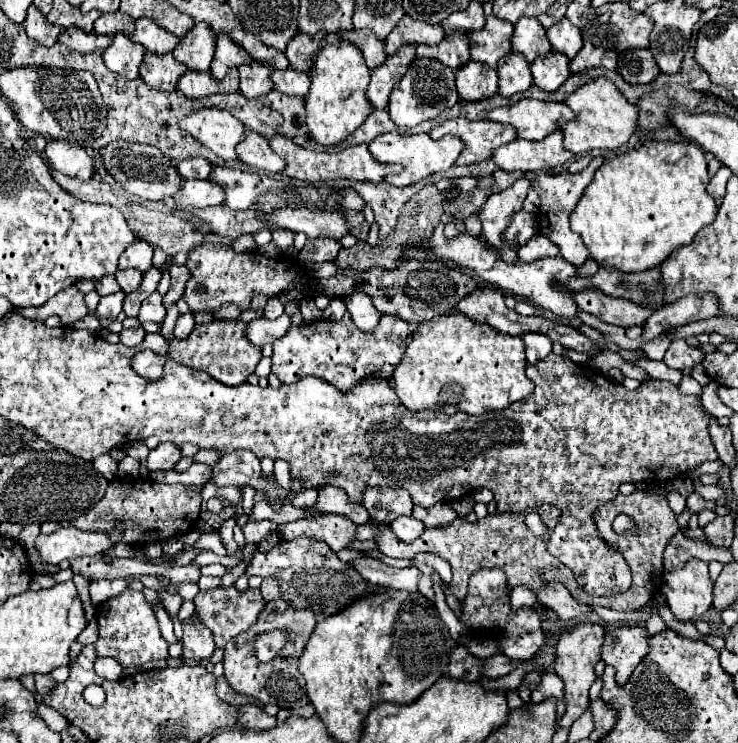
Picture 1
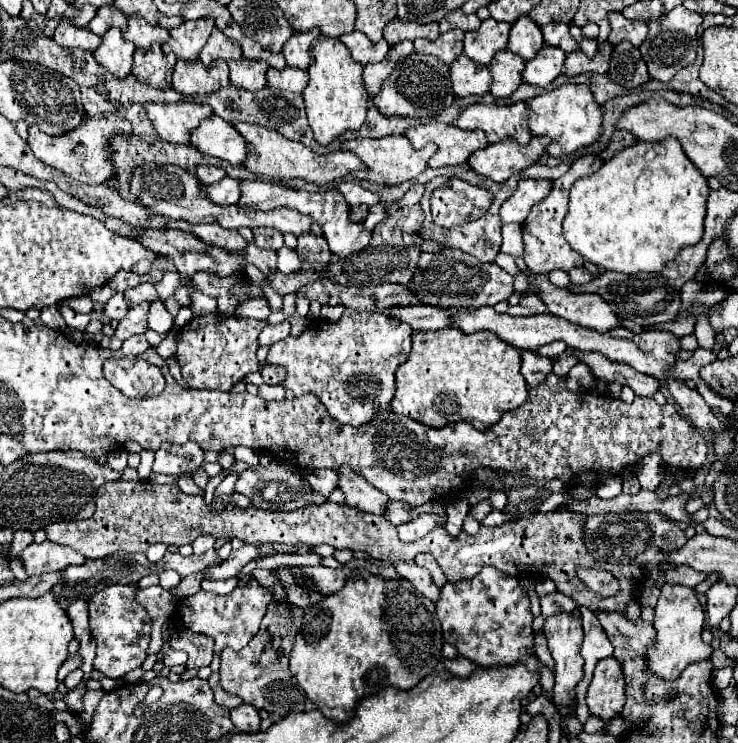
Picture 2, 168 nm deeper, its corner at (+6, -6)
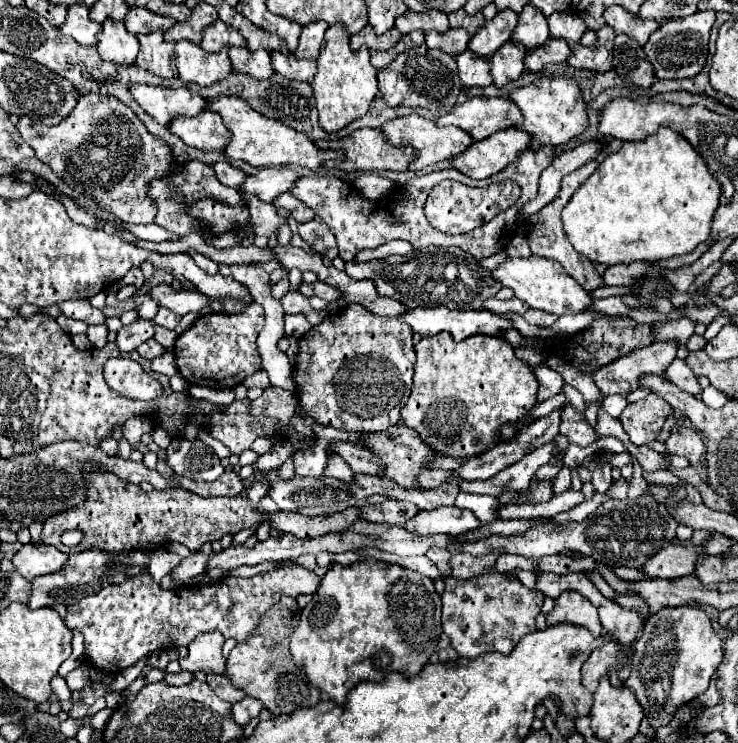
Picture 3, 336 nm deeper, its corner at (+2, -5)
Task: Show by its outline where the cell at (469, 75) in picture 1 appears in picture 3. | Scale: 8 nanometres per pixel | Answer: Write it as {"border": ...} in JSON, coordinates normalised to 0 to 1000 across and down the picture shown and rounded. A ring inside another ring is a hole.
{"border":[[[627,69],[617,74],[617,82],[622,87],[622,104],[630,117],[660,117],[665,114],[665,87],[654,77],[644,74],[641,69]]]}

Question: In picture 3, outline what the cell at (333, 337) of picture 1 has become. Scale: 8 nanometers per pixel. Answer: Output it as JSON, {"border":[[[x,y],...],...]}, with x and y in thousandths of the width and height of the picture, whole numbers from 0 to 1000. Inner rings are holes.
{"border":[[[467,410],[454,424],[443,424],[430,440],[405,456],[405,480],[400,491],[405,494],[400,502],[400,515],[405,521],[405,542],[413,559],[454,577],[516,583],[533,572],[541,572],[543,550],[560,521],[560,445],[549,437],[549,432],[511,427],[489,410]]]}

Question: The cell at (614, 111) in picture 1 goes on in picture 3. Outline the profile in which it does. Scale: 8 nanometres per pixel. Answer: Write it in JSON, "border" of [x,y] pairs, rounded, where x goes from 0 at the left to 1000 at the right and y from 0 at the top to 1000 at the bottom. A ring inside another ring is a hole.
{"border":[[[736,104],[720,114],[701,117],[690,125],[690,133],[706,147],[709,166],[703,174],[714,176],[720,182],[717,198],[728,201],[733,195],[766,195],[779,182],[795,174],[795,157],[793,157],[793,136],[787,131],[785,117],[771,104]]]}

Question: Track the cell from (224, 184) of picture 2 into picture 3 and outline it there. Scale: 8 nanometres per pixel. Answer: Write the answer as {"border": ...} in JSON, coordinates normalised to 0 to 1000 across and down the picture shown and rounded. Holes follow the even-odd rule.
{"border":[[[364,225],[364,227],[354,227],[348,236],[335,238],[332,249],[327,249],[324,254],[329,260],[346,262],[354,271],[367,273],[373,265],[394,257],[400,252],[402,241],[405,241],[405,236],[397,227]]]}

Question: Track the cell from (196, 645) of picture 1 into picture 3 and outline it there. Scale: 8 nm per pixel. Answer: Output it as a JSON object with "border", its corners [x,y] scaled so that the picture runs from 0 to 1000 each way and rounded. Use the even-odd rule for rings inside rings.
{"border":[[[294,849],[275,852],[253,871],[243,873],[243,892],[251,903],[267,906],[305,906],[305,884],[299,879],[305,857]]]}

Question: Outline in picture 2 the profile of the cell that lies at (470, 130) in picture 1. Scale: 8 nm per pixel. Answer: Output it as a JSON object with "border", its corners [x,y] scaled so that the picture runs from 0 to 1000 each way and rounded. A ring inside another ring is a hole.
{"border":[[[568,167],[549,178],[562,199],[573,199],[579,191],[595,197],[595,205],[581,215],[581,226],[630,221],[646,202],[663,197],[654,175],[622,175],[614,167]]]}

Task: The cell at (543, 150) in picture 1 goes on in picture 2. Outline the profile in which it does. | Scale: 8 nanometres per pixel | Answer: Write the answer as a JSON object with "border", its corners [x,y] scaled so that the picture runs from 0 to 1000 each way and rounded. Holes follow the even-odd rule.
{"border":[[[733,183],[722,186],[714,197],[703,197],[701,191],[663,194],[663,199],[644,205],[636,213],[636,221],[644,231],[649,231],[671,245],[684,245],[698,231],[706,231],[709,226],[728,221],[741,207],[744,194],[747,194],[747,188],[733,186]]]}

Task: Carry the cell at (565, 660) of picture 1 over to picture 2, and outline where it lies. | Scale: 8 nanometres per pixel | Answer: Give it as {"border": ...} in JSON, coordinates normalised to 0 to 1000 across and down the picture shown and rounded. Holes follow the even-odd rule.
{"border":[[[771,826],[741,832],[736,851],[738,851],[738,859],[744,864],[744,878],[747,878],[749,888],[752,888],[752,926],[747,931],[747,942],[757,953],[760,950],[779,953],[779,926],[793,910],[793,904],[790,904],[790,886],[785,880],[785,872],[787,872],[787,864],[790,864],[787,834],[771,829]]]}

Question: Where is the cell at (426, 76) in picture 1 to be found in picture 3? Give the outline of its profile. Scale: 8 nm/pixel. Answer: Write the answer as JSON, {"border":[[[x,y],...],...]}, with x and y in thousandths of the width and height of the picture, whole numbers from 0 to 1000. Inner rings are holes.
{"border":[[[576,58],[538,74],[522,93],[514,96],[511,104],[514,104],[516,131],[533,144],[554,141],[554,144],[581,147],[584,141],[589,144],[595,139],[595,144],[611,147],[625,122],[625,106],[619,101],[617,79],[595,66],[581,66]]]}

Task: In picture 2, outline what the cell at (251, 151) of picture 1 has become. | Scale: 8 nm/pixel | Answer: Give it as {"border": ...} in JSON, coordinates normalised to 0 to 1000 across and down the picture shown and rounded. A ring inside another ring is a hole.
{"border":[[[291,153],[262,175],[262,197],[283,210],[310,218],[313,223],[329,223],[335,215],[332,186],[318,175],[316,167]]]}

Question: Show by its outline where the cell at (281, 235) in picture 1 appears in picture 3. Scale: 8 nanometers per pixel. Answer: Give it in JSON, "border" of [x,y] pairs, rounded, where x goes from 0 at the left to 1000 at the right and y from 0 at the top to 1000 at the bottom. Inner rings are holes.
{"border":[[[325,260],[339,285],[339,299],[340,303],[343,303],[343,314],[346,314],[346,316],[359,316],[359,319],[364,319],[364,330],[373,332],[373,330],[375,330],[373,308],[375,308],[383,297],[389,297],[389,295],[386,295],[386,292],[378,292],[375,284],[373,284],[373,279],[370,279],[367,273],[356,273],[356,271],[348,268],[346,264]]]}

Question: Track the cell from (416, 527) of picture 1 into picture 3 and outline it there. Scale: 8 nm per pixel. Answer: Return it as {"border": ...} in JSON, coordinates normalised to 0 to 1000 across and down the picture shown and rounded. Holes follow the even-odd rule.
{"border":[[[617,680],[595,682],[587,688],[568,688],[549,707],[549,712],[562,720],[589,720],[589,717],[627,720],[649,709],[654,709],[654,704],[638,688],[625,688]]]}

